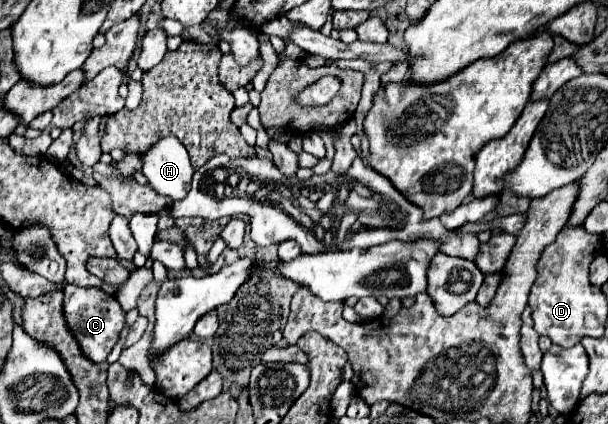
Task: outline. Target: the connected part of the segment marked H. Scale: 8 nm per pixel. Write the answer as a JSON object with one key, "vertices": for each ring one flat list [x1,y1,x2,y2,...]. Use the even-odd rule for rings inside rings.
{"vertices":[[174,137,160,139,150,151,142,155,142,173,160,195,168,195,172,201,184,199,190,191,194,169,188,159,188,151]]}

